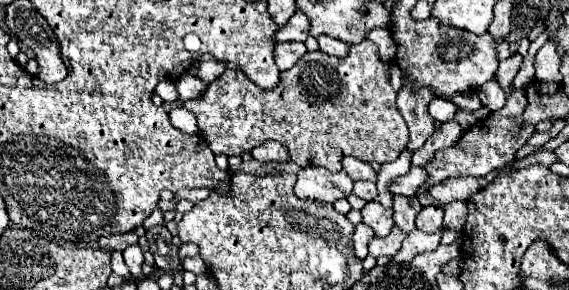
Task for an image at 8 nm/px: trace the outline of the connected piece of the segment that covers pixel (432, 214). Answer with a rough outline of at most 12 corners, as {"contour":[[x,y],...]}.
{"contour":[[429,204],[417,214],[417,228],[437,232],[443,208]]}

